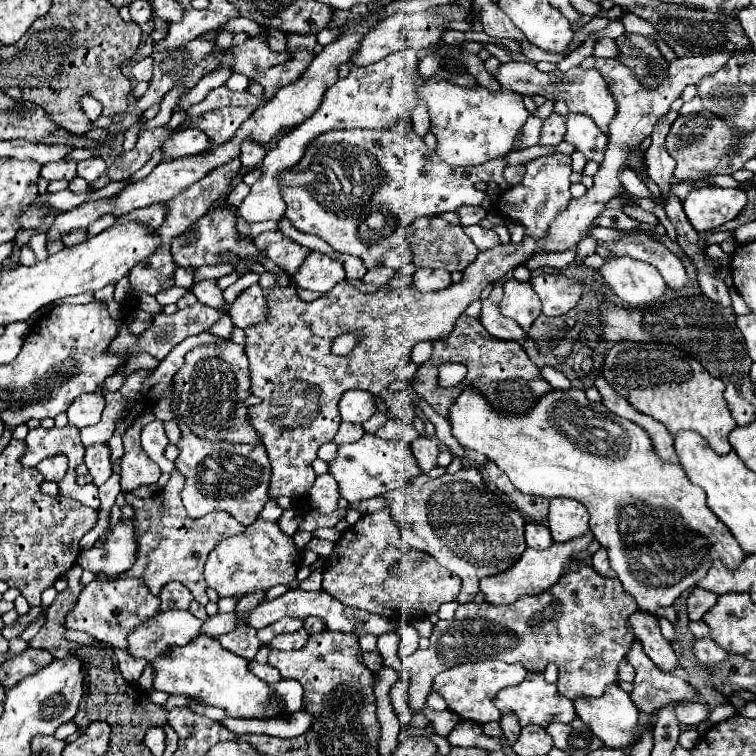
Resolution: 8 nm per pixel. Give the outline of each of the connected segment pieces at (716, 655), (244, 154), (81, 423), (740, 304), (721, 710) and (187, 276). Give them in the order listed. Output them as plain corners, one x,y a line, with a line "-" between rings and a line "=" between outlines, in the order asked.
701,637
701,639
693,639
693,655
703,663
719,663
725,661
727,651
723,651
709,637
=
243,141
241,145
241,170
252,171
257,167
261,167
267,149
261,143
253,143
253,141
=
81,395
77,397
77,401
71,403
67,415
69,415
69,423
83,429
89,425
99,423
101,413
105,409
105,399
101,395
=
731,287
731,289
729,289
729,293
731,293
731,303
733,303
735,313
737,313
737,315
745,315
745,313
749,313
747,303
745,303
745,301
743,301
743,297
737,293
737,289
735,289
735,287
=
725,703
723,705
714,708
709,715
710,722
715,725
721,721
727,720
737,714
737,709
733,707
731,703
=
187,267
187,269
177,269
177,273
175,273
175,281
177,281
177,285
179,287
185,287
185,289
191,289
191,285
193,285
193,267

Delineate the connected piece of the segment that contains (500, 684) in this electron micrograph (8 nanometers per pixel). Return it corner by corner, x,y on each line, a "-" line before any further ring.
479,661
479,663
465,663
453,669
447,669
435,677
433,689
441,693
453,713
461,719
475,721
479,725
489,721
499,721
501,713
493,705
493,697
511,685
519,685
525,679
527,671
521,663
501,663
501,661

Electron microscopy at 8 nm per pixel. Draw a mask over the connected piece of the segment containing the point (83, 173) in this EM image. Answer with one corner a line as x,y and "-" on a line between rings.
101,157
87,159
87,161
79,161
77,163
77,175
83,177
83,179
87,179
89,183
95,181
105,169
107,169
107,164

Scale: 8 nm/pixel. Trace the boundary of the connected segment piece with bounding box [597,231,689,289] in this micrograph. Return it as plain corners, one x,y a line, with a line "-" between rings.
639,231
623,233
619,241
597,241
597,245
603,245
609,253
617,257
629,255
633,259
653,265
671,289
681,289
689,281
679,257
673,255
665,245
649,239
647,235

